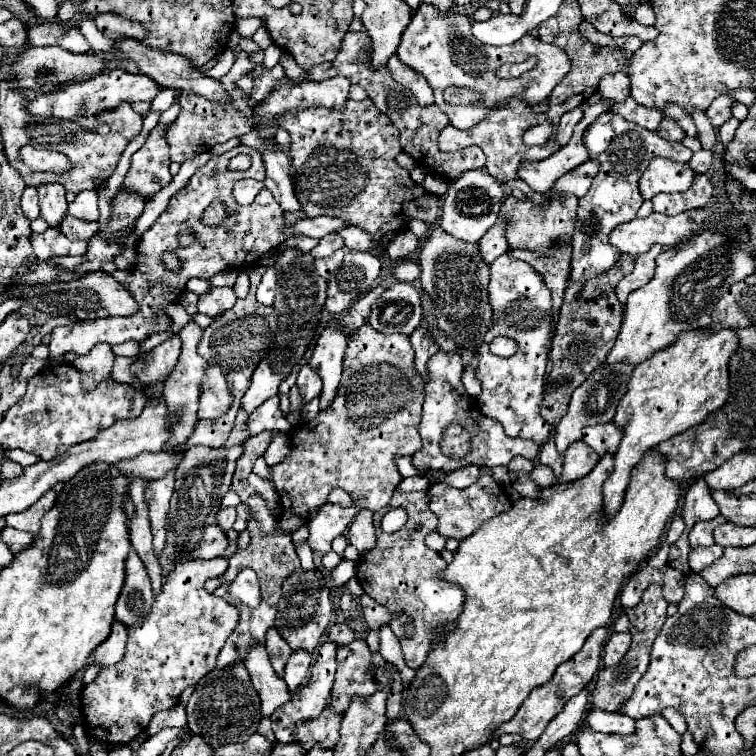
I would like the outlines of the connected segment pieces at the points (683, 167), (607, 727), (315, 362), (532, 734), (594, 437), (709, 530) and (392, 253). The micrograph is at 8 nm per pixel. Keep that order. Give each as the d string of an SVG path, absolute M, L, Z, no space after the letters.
M655 158L639 178L639 190L643 200L651 200L661 192L683 192L691 186L693 176L695 172L689 168L689 164Z
M593 708L587 714L587 724L603 734L633 734L635 732L635 720L627 718L625 714L617 712L605 712L599 708Z
M325 328L321 332L319 340L317 340L315 350L313 350L309 366L323 380L323 392L321 392L321 398L319 398L321 410L327 410L327 406L331 406L331 402L337 394L345 346L347 346L347 338L337 328Z
M603 626L599 630L593 630L593 634L587 638L585 646L571 658L567 660L565 664L561 664L557 668L557 672L553 674L553 678L543 684L543 686L537 686L529 696L527 700L521 704L521 708L517 710L517 714L505 722L503 726L499 726L499 730L495 730L495 736L493 738L499 738L501 734L507 734L507 732L513 732L513 734L521 734L525 740L539 740L539 736L543 734L545 726L559 714L559 710L563 710L563 706L575 696L579 694L591 680L593 676L597 674L599 666L601 666L601 650L605 646L605 640L609 636L609 630Z
M613 422L597 424L597 426L587 426L583 430L583 442L589 444L599 456L615 454L617 452L617 446L621 442L619 426L615 426Z
M717 516L709 522L697 522L697 526L693 526L691 534L689 534L689 542L691 542L691 548L697 548L697 546L711 546L713 544L713 528L727 522L723 516Z
M410 230L401 231L387 246L387 254L391 260L403 260L409 254L413 254L417 246L419 246L419 239Z

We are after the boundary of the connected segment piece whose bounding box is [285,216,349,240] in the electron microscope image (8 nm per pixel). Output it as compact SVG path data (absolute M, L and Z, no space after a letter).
M317 216L317 218L305 218L299 220L295 226L285 226L285 234L305 234L311 238L323 238L331 232L343 230L343 226L349 226L349 222L343 222L341 218L331 218L331 216Z

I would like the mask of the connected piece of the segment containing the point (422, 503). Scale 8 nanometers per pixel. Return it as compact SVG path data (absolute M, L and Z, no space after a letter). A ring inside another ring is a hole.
M425 490L395 494L391 498L391 504L375 512L373 516L375 516L375 528L377 528L377 546L361 558L357 566L357 580L363 586L365 594L369 594L377 604L387 606L395 614L389 628L401 642L403 658L407 666L417 670L425 662L427 652L431 650L431 642L437 640L439 626L443 630L447 622L455 622L455 618L461 614L465 594L457 584L445 582L439 576L445 570L447 562L439 556L439 552L429 550L425 546L425 536L437 528L437 518L427 506ZM389 508L405 508L409 514L405 526L393 534L385 534L379 526L381 518L387 514ZM397 610L403 610L403 614L397 616ZM407 622L415 624L415 632L411 638L405 632Z

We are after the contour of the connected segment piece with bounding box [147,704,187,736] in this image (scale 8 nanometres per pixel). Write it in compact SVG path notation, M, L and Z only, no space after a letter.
M177 704L171 710L163 710L163 712L155 714L155 718L151 720L147 732L151 736L155 736L163 728L183 728L185 724L187 724L187 720L185 720L185 708L181 704Z

